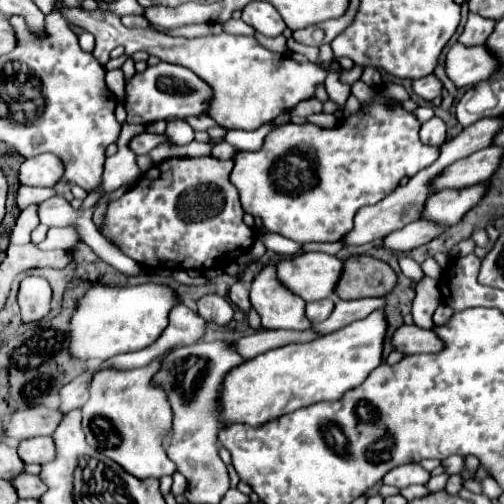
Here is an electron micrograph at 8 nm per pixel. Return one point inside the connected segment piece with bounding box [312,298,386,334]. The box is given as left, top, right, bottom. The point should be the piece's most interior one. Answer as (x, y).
(345, 313)

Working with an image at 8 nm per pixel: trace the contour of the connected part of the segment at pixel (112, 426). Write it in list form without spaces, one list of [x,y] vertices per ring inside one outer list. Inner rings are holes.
[[[156,358],[140,370],[104,368],[94,372],[88,382],[90,398],[82,406],[82,428],[86,442],[138,478],[172,476],[176,470],[162,446],[162,440],[172,430],[172,408],[168,406],[168,396],[160,390],[160,384],[152,382],[156,370],[160,370],[160,362],[162,358]]]

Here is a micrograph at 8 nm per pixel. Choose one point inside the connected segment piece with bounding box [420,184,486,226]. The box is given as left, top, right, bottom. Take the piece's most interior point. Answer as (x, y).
(446, 207)

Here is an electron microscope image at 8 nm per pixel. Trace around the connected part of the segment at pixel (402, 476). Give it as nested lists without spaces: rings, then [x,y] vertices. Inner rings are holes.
[[[404,464],[404,466],[398,466],[396,470],[390,470],[382,478],[382,484],[406,488],[406,486],[412,486],[412,484],[426,484],[428,478],[430,478],[430,472],[426,472],[418,464]]]

